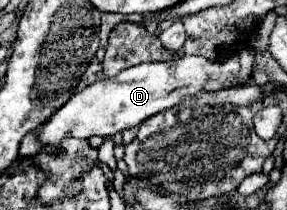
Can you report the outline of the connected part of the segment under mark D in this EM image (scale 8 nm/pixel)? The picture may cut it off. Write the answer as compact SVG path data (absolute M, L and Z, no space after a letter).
M225 53L215 61L201 57L181 57L171 63L139 63L121 71L111 79L95 81L83 91L75 93L61 109L57 109L43 125L37 127L37 139L41 145L59 147L65 137L89 139L93 135L115 135L143 123L143 119L171 109L181 97L197 95L201 89L217 91L221 87L241 85L243 81L229 81L239 73L239 55Z

